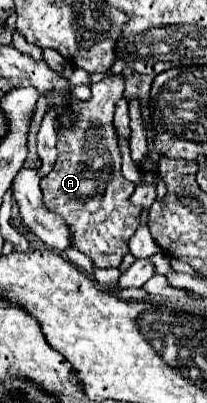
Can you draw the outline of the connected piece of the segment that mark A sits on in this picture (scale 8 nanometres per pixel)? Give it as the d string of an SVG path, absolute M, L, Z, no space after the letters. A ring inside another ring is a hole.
M122 75L102 79L100 83L92 85L92 95L88 101L74 99L70 107L74 107L74 127L66 127L66 131L58 131L58 159L54 163L54 169L42 177L42 197L44 205L48 211L56 213L66 221L70 227L70 239L72 247L84 253L86 257L92 259L96 267L118 267L122 257L128 251L128 239L134 235L136 227L140 225L140 213L142 207L136 207L130 203L130 195L136 189L134 183L126 181L124 175L120 173L120 163L122 163L122 153L118 147L118 133L112 123L116 101L120 101L124 91L124 79Z

